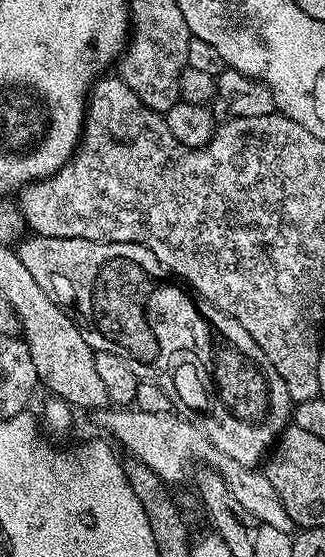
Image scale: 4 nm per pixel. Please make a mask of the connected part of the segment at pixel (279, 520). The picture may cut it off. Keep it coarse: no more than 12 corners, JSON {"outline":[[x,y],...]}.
{"outline":[[93,410],[167,485],[218,468],[262,523],[294,522],[265,473],[224,458],[201,427],[173,413]]}

